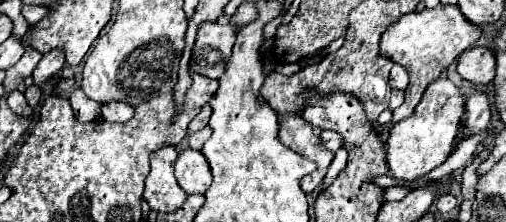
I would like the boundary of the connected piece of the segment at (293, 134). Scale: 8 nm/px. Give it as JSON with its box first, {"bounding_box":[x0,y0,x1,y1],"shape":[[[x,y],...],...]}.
{"bounding_box":[279,117,333,193],"shape":[[[283,117],[281,129],[279,129],[279,139],[289,149],[293,149],[299,155],[303,155],[305,159],[317,163],[317,169],[313,173],[305,175],[301,181],[301,189],[305,193],[311,193],[323,181],[327,167],[333,161],[333,153],[327,151],[325,145],[319,141],[319,137],[313,135],[311,123],[307,123],[303,117]]]}

